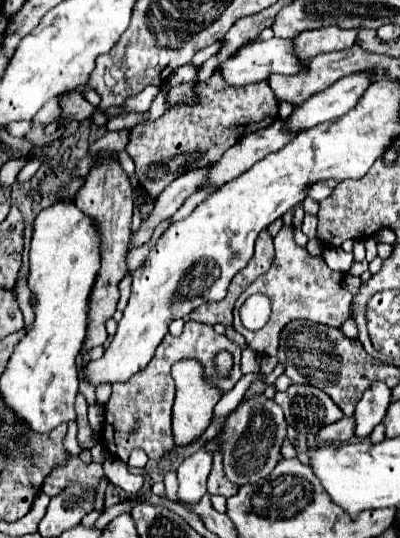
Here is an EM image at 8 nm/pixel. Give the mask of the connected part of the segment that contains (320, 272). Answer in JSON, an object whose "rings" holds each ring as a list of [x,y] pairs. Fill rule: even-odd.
{"rings":[[[285,218],[283,228],[277,232],[273,238],[275,242],[275,260],[263,276],[259,276],[245,292],[235,302],[235,330],[245,336],[247,346],[261,354],[261,356],[277,356],[279,348],[279,336],[281,328],[289,324],[291,320],[311,320],[315,324],[325,324],[325,326],[341,326],[349,318],[349,304],[351,304],[351,292],[343,286],[343,276],[341,272],[333,272],[325,266],[323,258],[311,258],[305,248],[297,246],[293,240],[293,226]],[[251,294],[265,294],[271,300],[271,316],[269,322],[261,330],[247,330],[241,320],[239,320],[239,308],[241,304],[251,296]]]}

